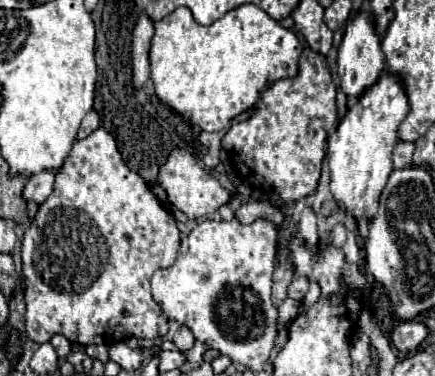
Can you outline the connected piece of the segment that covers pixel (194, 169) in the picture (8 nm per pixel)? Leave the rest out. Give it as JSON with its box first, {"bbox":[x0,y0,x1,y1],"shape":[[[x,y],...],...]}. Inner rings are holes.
{"bbox":[158,148,232,220],"shape":[[[182,148],[172,150],[172,154],[168,156],[168,162],[160,168],[158,182],[168,192],[168,200],[178,210],[182,210],[190,220],[196,220],[200,216],[216,212],[222,204],[228,204],[230,196],[232,196],[232,192],[228,192],[216,178],[212,178],[208,172],[204,172],[198,166],[196,158],[192,154],[188,154],[186,150],[182,150]]]}

